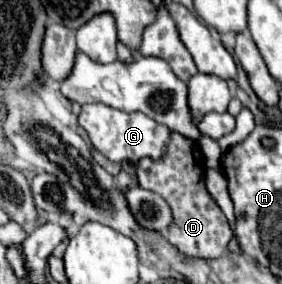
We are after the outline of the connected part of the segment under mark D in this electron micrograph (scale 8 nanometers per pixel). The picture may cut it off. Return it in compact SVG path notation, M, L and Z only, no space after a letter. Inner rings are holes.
M171 132L167 150L159 160L141 158L137 162L139 186L151 192L157 192L161 198L167 200L171 208L173 222L169 224L167 240L187 256L209 260L209 258L219 258L227 250L227 244L233 238L233 230L225 214L219 210L219 206L213 202L211 194L207 192L205 170L207 170L205 158L197 142L177 132Z

